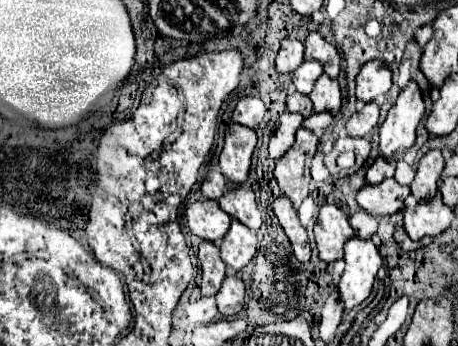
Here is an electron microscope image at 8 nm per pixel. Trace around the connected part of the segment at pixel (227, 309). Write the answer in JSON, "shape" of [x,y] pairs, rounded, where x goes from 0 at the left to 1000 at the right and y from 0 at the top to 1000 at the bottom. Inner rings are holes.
{"shape":[[[496,795],[469,858],[474,858],[478,905],[491,916],[513,916],[531,893],[531,876],[535,876],[535,824],[526,806]]]}

